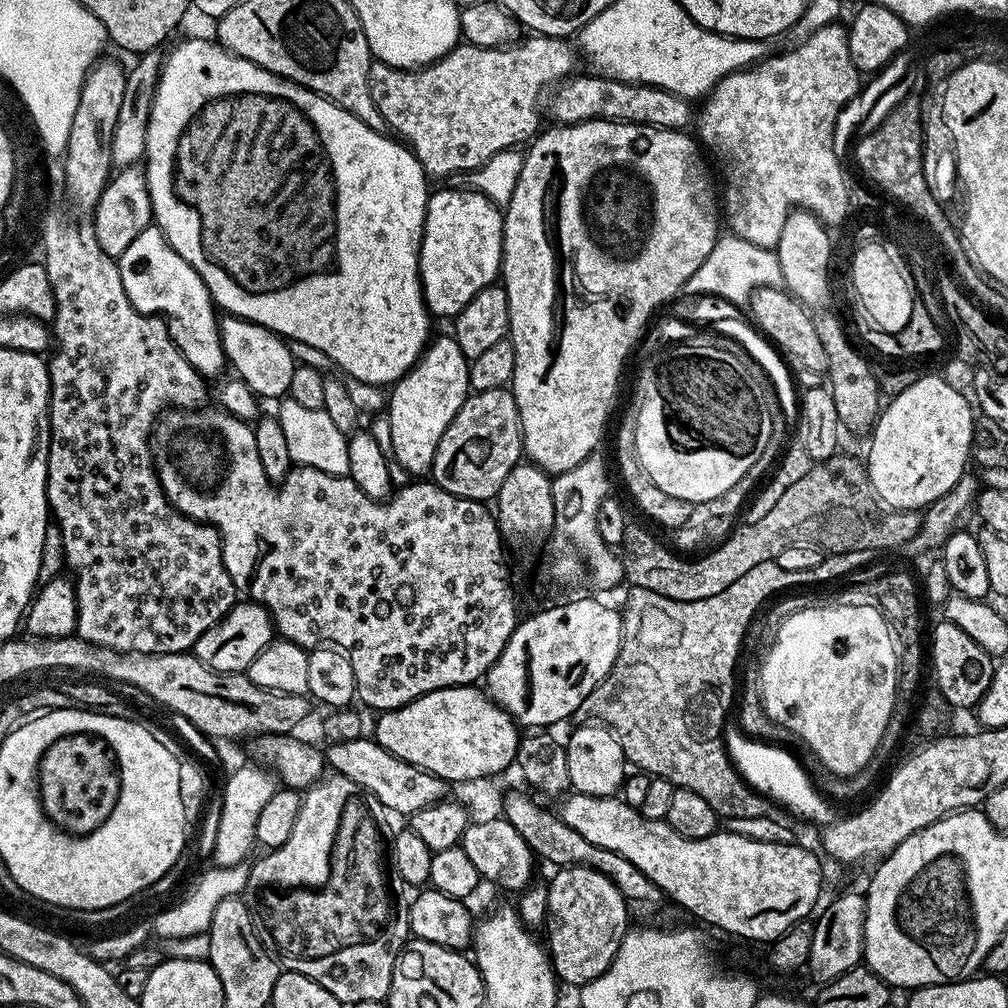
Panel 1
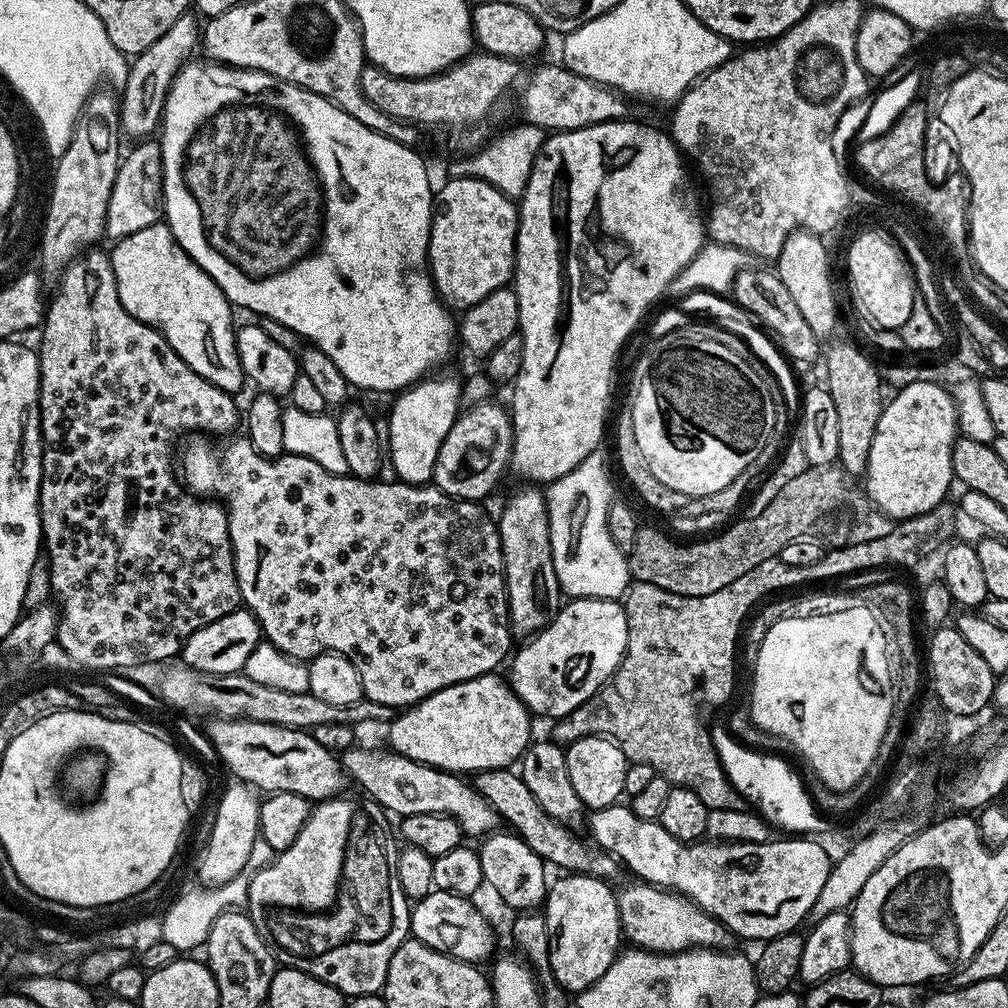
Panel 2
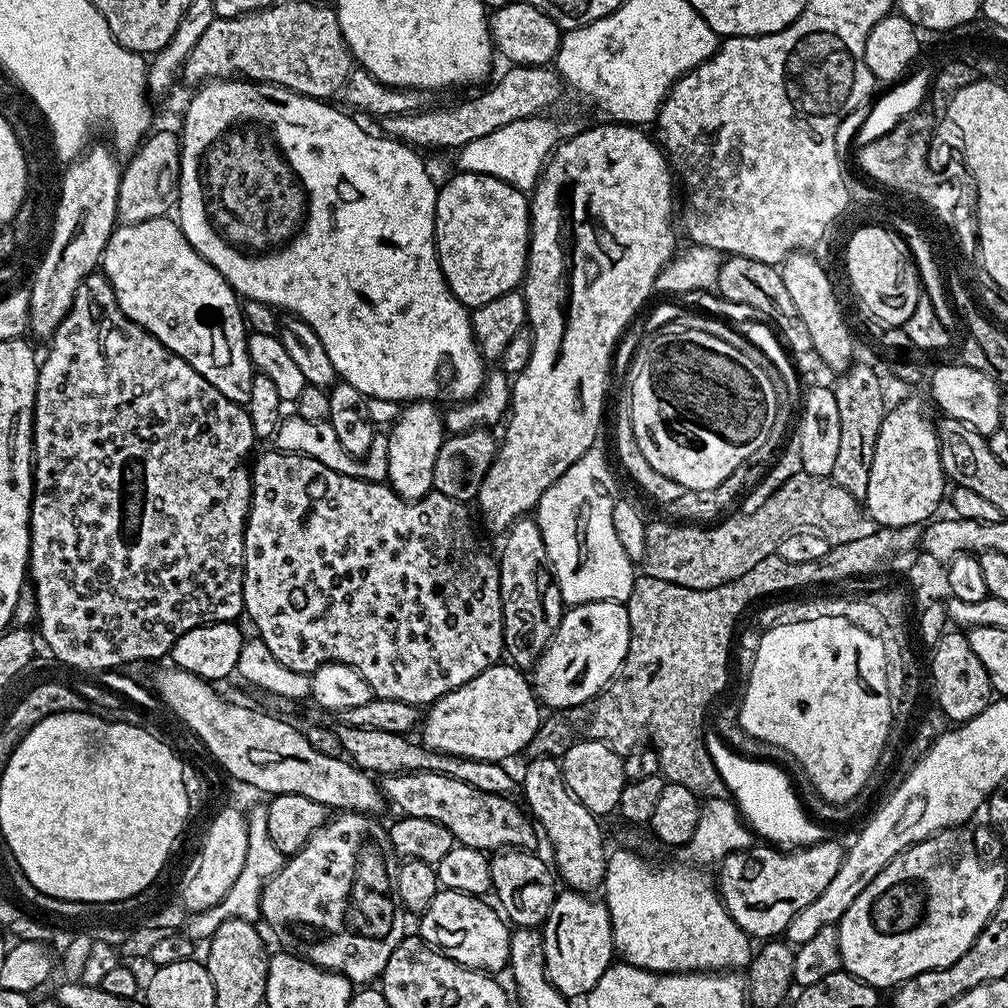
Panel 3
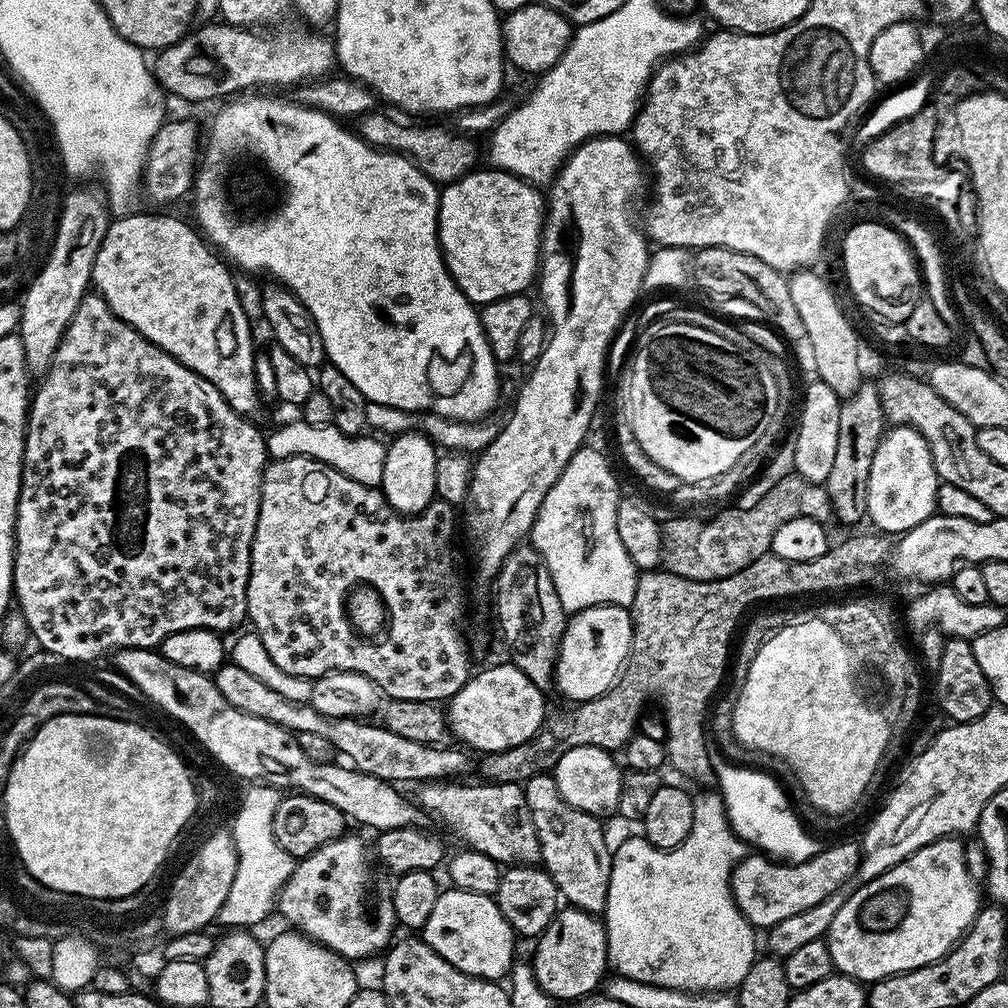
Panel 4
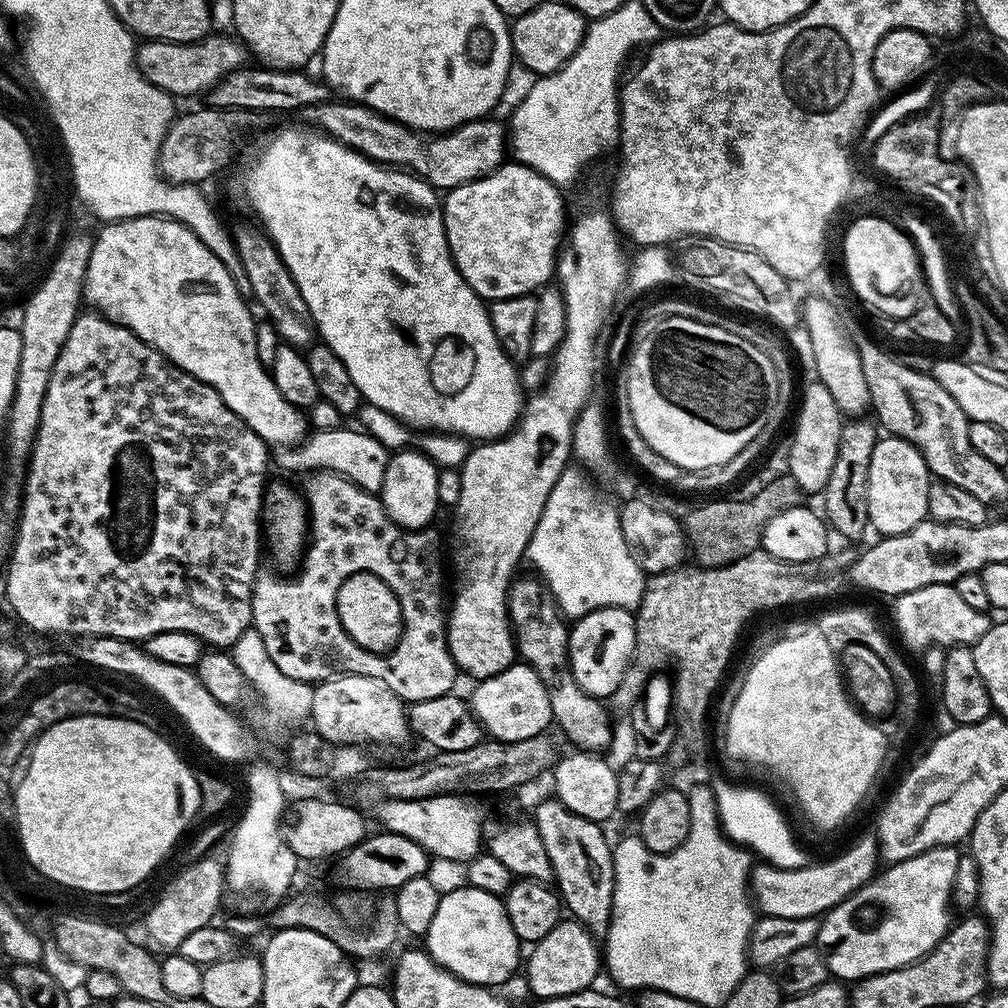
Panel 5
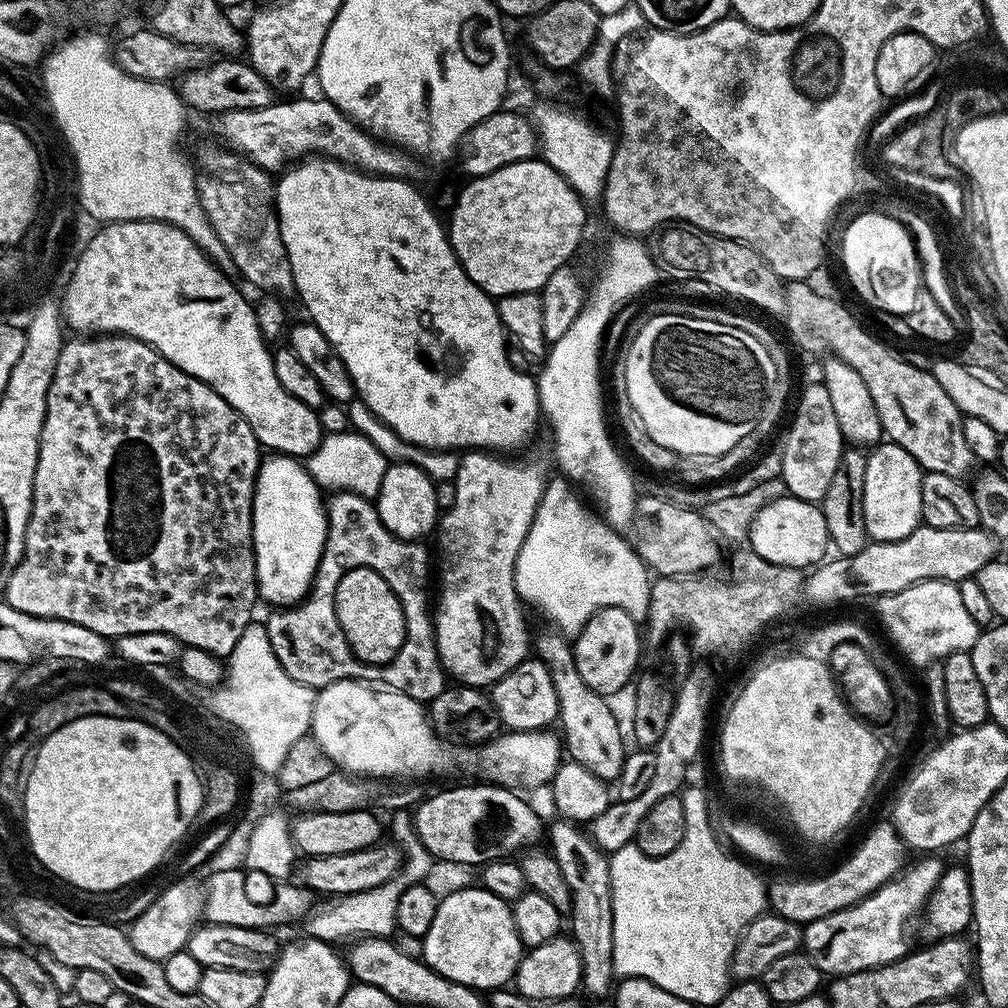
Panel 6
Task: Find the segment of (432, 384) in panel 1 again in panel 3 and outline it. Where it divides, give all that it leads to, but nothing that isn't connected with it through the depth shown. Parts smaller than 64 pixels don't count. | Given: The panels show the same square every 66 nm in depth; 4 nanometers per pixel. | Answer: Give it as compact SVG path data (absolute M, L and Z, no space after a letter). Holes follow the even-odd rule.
M412 402L401 411L387 433L390 466L387 483L404 500L420 500L433 491L434 462L446 439L446 420L432 402Z

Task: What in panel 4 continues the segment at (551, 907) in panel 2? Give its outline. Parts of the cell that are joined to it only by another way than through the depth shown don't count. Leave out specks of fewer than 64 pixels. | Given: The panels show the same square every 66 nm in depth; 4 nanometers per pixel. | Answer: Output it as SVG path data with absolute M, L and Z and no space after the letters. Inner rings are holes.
M561 907L546 930L535 941L536 957L530 963L536 974L538 986L546 990L558 1002L579 1002L595 993L609 971L608 939L604 933L604 921L582 909Z

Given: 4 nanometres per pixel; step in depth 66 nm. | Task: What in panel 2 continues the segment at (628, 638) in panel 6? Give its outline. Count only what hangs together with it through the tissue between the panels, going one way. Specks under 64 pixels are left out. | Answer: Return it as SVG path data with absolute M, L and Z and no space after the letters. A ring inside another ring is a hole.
M569 599L542 631L515 649L510 660L512 689L537 717L570 714L615 674L627 641L628 623L620 600Z

